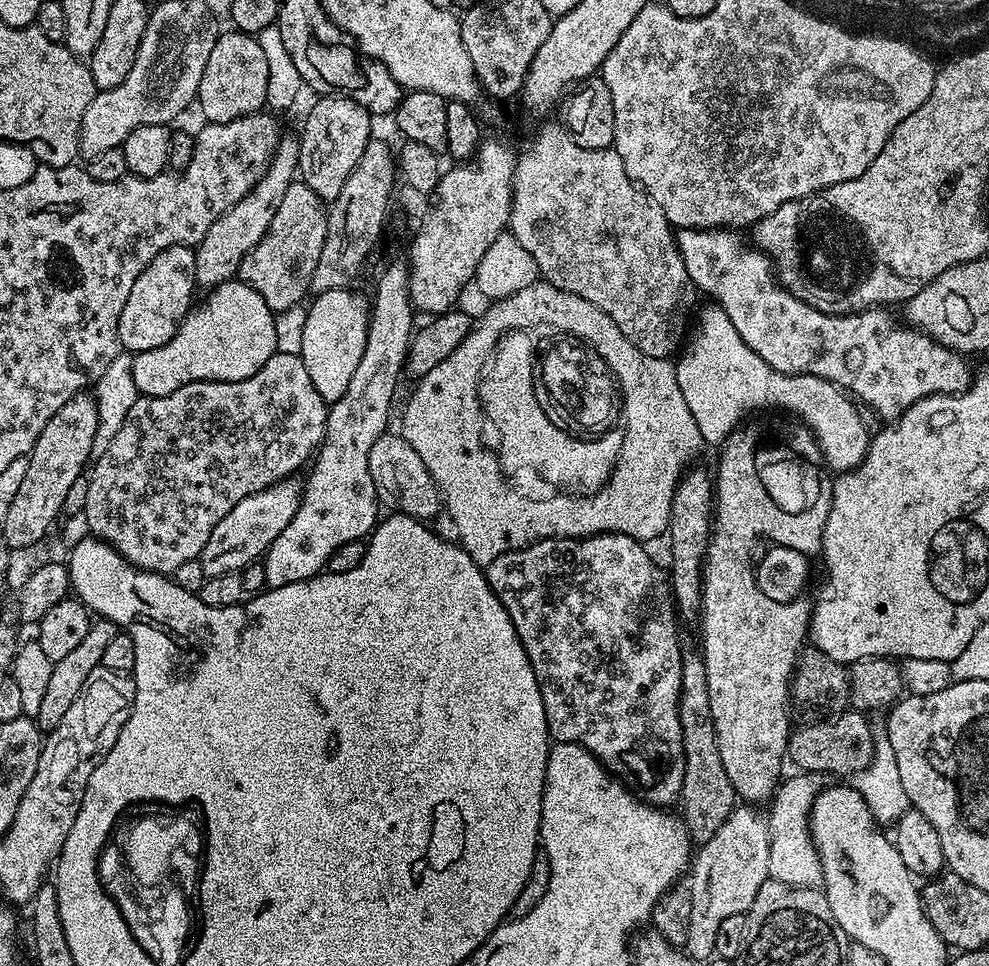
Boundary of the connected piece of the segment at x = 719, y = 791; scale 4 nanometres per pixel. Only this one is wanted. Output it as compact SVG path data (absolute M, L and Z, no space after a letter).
M681 651L682 682L680 683L680 701L678 718L682 726L682 748L684 750L684 781L680 791L679 803L684 804L682 819L684 829L697 845L705 844L714 838L718 826L730 818L732 809L737 807L738 797L730 777L726 775L726 766L722 766L722 754L718 754L718 738L710 714L710 690L706 682L704 657L699 651Z

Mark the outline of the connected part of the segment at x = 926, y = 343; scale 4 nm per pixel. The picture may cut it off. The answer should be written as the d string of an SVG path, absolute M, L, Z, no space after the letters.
M681 228L674 239L692 279L693 289L697 293L705 292L706 297L720 304L746 346L774 370L786 375L808 373L829 380L851 393L861 405L869 404L884 422L899 420L907 408L922 398L936 396L939 392L962 392L972 383L973 369L968 369L964 361L967 359L961 353L951 352L922 331L905 327L883 307L867 308L865 312L852 312L849 316L831 316L794 298L778 279L768 253L749 241L748 245L740 236L743 235L739 231L723 228Z

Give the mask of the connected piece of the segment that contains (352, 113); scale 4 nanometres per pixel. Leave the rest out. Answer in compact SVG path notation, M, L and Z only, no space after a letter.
M324 94L320 101L308 112L304 120L304 129L298 132L300 142L299 179L318 198L331 202L338 198L338 190L350 178L350 170L358 166L358 158L362 158L362 150L366 150L368 141L373 137L372 123L374 117L367 112L358 102L345 96Z

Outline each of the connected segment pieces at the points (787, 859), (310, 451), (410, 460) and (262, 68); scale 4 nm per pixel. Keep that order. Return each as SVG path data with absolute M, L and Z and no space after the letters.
M792 774L789 778L781 779L777 789L770 797L772 816L770 815L770 831L772 833L772 867L771 877L778 882L793 884L799 888L815 888L821 883L820 859L816 847L812 845L812 833L808 831L808 815L812 812L812 804L816 795L822 791L821 777L816 774Z
M284 350L275 352L266 362L266 366L262 366L262 370L258 370L245 380L199 380L174 390L174 394L140 396L134 402L134 406L130 406L130 412L122 422L122 430L114 434L108 449L95 457L87 473L82 516L88 519L88 528L92 531L89 533L95 539L103 540L120 552L129 564L140 568L143 572L176 574L172 572L178 571L183 564L188 564L191 560L193 563L199 557L214 526L218 526L218 522L222 522L222 518L226 518L226 514L230 514L230 510L234 510L234 506L238 506L242 498L250 494L258 494L280 480L289 479L304 463L305 467L313 459L316 449L324 440L328 410L329 405L324 403L322 394L318 394L318 390L314 390L314 382L310 382L310 373L306 370L304 359L295 351L284 352Z
M392 430L379 436L374 446L370 446L368 462L376 497L385 509L402 516L413 516L421 522L432 522L436 515L441 515L442 501L438 486L434 478L430 478L430 472L423 465L422 458L418 458L414 446L410 446L403 436Z
M221 31L216 37L214 50L210 50L210 58L206 61L206 70L202 73L202 82L195 99L198 108L200 104L201 114L205 116L203 119L210 124L234 122L234 118L261 111L267 102L269 67L265 51L255 35L227 31Z

